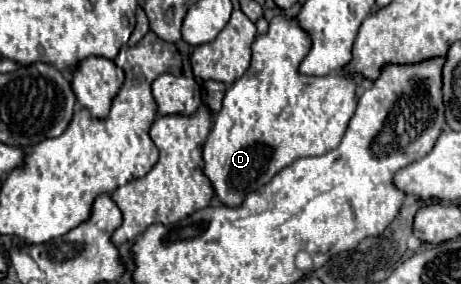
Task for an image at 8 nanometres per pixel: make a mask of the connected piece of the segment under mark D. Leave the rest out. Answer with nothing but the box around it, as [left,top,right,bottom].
[204,16,356,206]

